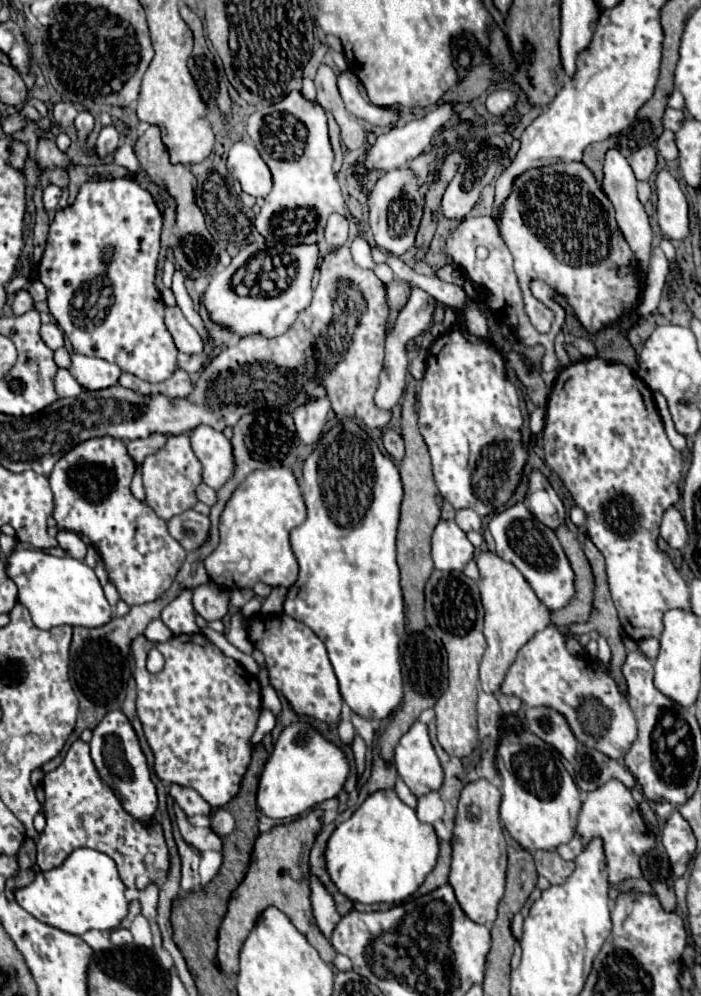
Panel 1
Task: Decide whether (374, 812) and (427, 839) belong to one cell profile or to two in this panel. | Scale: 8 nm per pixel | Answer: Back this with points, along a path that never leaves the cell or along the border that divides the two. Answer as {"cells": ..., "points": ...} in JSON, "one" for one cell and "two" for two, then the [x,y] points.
{"cells":"one","points":[[399,834]]}

